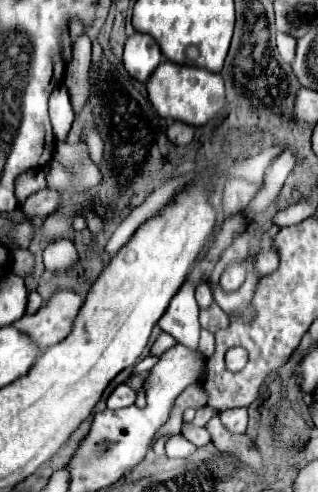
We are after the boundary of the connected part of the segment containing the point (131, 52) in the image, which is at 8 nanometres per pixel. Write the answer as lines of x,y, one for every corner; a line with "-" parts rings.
136,32
126,40
124,46
124,68
128,70
130,76
134,76
140,82
146,82
156,66
162,60
162,52
156,44
156,40
148,34

